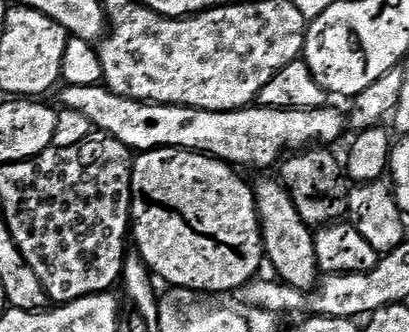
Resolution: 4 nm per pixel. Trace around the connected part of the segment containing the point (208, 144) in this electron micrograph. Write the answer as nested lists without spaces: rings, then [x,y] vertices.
[[[105,84],[63,85],[61,90],[61,105],[65,109],[84,112],[95,131],[111,134],[127,151],[192,150],[229,162],[235,168],[277,167],[283,157],[282,150],[298,152],[315,144],[334,144],[330,142],[348,130],[347,115],[333,110],[330,104],[317,106],[314,110],[277,110],[254,104],[240,110],[208,112],[187,106],[165,106],[159,102],[137,102],[113,94]]]

